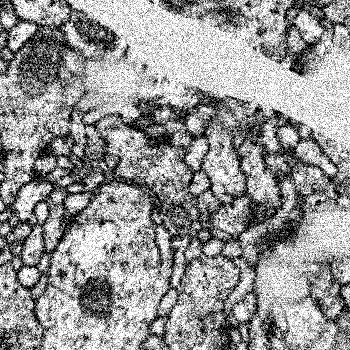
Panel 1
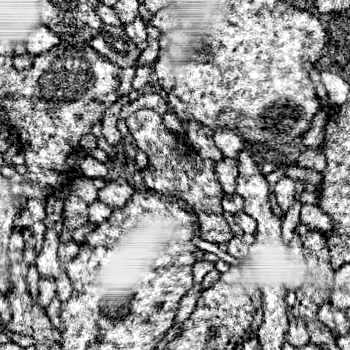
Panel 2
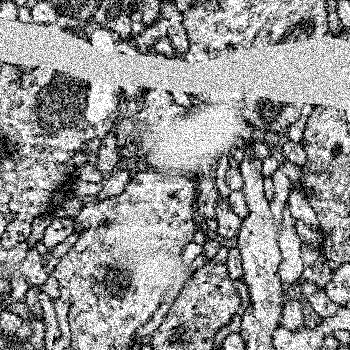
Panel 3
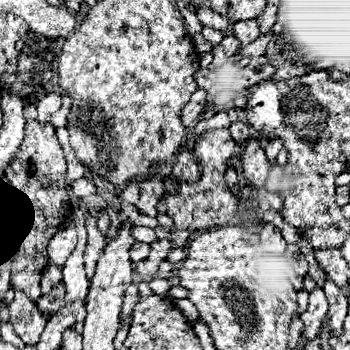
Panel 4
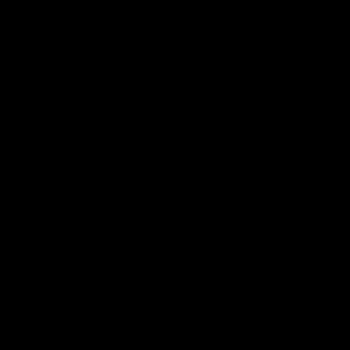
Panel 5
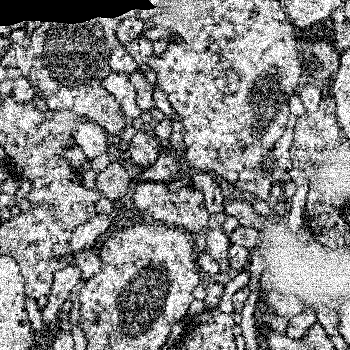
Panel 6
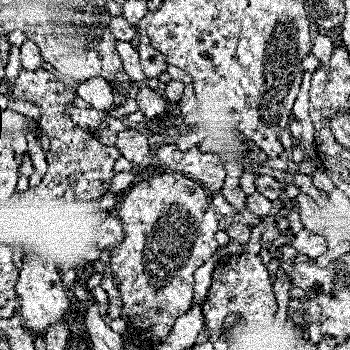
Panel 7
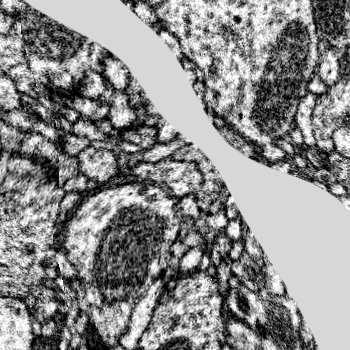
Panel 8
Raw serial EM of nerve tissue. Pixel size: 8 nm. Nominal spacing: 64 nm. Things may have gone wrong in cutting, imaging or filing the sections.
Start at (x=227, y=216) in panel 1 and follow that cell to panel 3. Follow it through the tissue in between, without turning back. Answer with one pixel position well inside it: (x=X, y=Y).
(x=229, y=225)

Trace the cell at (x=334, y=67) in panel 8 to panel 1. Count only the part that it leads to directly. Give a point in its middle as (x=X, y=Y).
(x=310, y=29)

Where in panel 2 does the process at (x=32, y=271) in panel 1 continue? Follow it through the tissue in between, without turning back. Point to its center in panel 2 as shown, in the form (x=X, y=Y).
(x=47, y=291)

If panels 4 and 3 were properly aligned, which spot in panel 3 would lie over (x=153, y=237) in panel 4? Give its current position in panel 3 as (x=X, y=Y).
(x=229, y=185)

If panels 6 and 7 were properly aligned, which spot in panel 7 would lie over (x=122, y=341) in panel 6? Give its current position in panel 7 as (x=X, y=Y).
(x=150, y=301)

